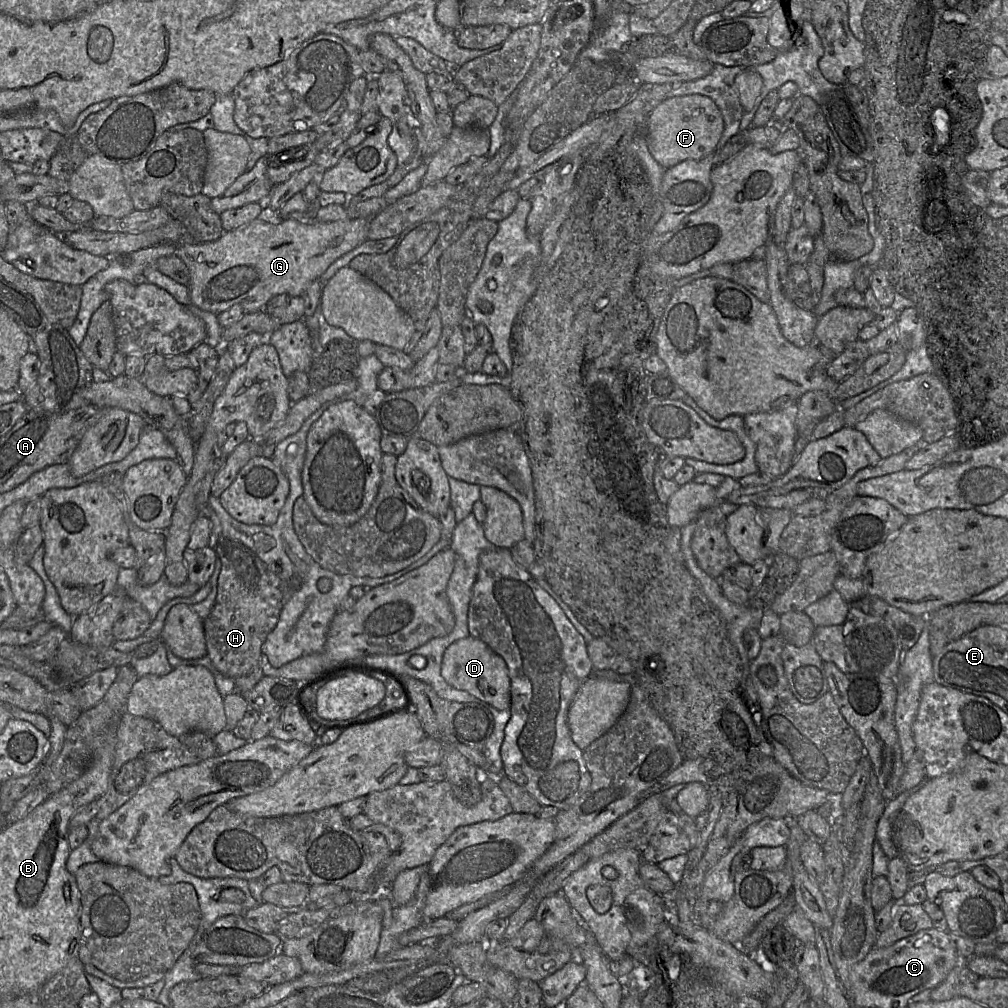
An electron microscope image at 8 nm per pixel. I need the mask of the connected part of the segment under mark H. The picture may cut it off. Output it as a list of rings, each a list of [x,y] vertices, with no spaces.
[[[222,534],[218,538],[215,550],[221,559],[222,567],[214,606],[204,620],[207,656],[221,674],[234,681],[236,691],[246,692],[264,677],[260,666],[262,644],[275,628],[283,606],[299,589],[302,581],[299,577],[282,577],[242,542]]]

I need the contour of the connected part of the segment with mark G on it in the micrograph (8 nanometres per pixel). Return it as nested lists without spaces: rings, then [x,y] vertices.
[[[265,214],[247,225],[237,228],[228,232],[224,232],[223,235],[215,241],[211,242],[182,242],[176,245],[176,251],[174,252],[179,258],[181,258],[189,269],[189,292],[191,298],[191,304],[198,307],[201,310],[219,314],[234,304],[240,304],[245,312],[255,312],[264,310],[268,301],[278,294],[288,294],[290,296],[301,296],[307,286],[314,280],[318,280],[320,276],[328,269],[328,267],[339,259],[344,254],[350,252],[362,242],[367,240],[367,233],[369,228],[369,219],[357,218],[339,220],[326,223],[308,224],[292,220],[289,218],[274,218],[272,215]]]

